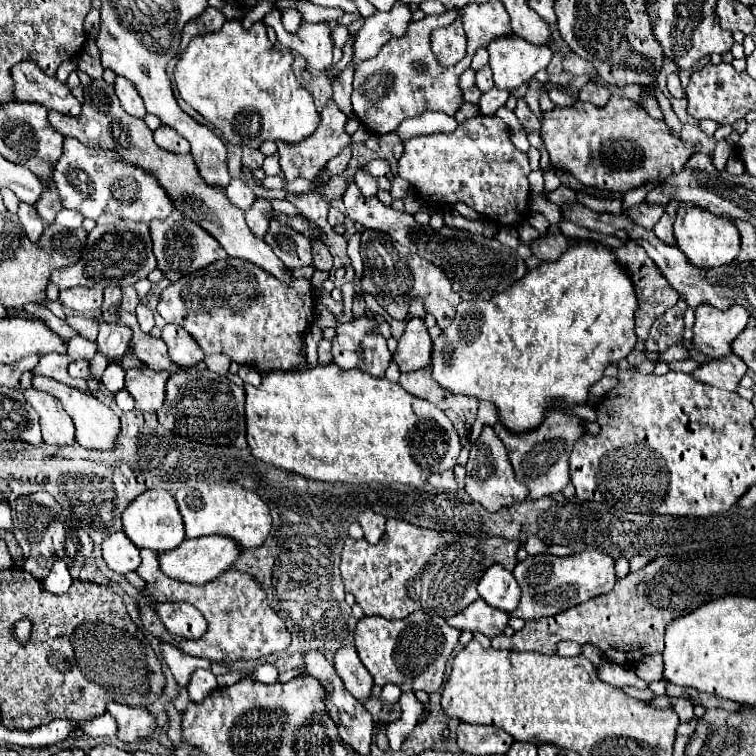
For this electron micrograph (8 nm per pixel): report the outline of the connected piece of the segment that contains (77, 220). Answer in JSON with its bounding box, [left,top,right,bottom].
[55,209,83,230]

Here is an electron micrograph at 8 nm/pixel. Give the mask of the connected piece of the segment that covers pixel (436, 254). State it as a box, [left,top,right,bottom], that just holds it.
[343,181,527,301]

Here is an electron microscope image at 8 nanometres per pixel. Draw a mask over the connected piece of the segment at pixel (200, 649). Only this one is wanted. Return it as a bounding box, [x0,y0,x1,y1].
[137,549,291,663]

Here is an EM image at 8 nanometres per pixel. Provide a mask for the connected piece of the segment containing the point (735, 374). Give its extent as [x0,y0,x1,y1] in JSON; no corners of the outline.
[691,355,747,391]

